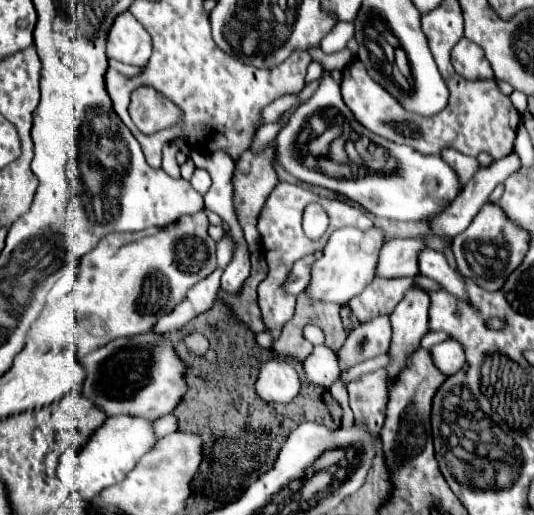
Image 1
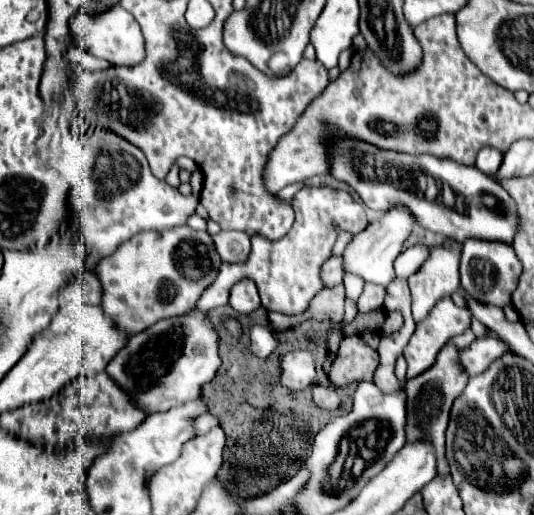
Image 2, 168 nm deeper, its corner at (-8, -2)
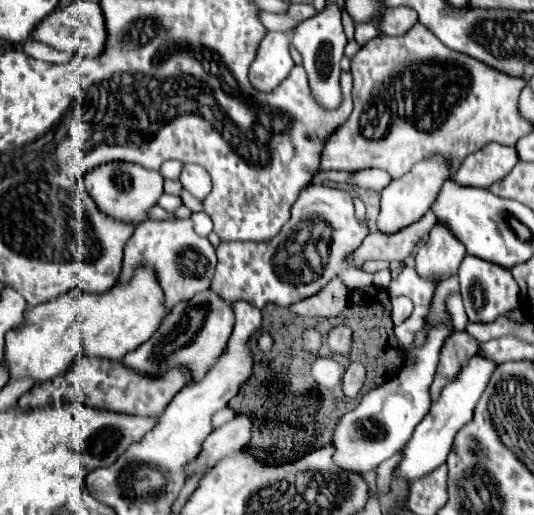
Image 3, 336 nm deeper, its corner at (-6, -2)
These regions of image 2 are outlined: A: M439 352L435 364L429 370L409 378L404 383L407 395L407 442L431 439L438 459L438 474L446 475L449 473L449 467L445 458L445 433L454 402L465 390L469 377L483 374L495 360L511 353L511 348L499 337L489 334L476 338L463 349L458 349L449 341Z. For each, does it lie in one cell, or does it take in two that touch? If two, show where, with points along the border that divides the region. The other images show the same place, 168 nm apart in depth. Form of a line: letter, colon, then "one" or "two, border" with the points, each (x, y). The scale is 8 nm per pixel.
A: two, border (459, 349), (459, 361), (468, 377)

